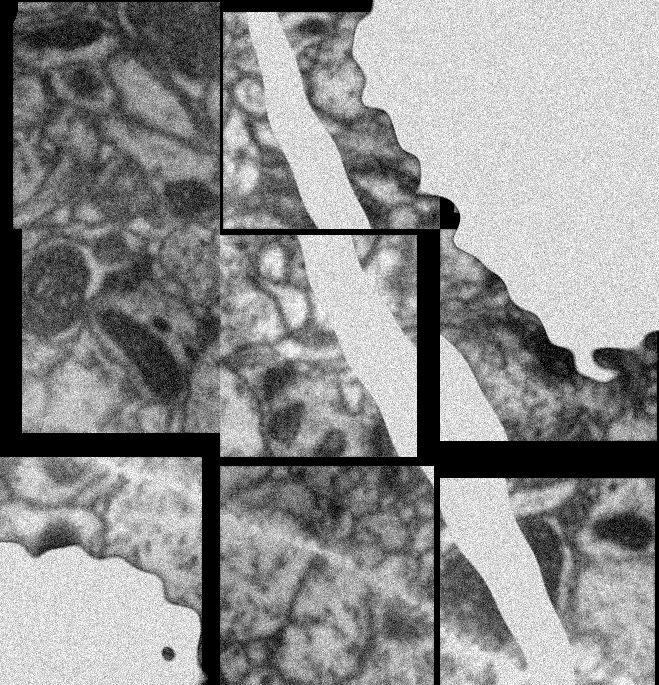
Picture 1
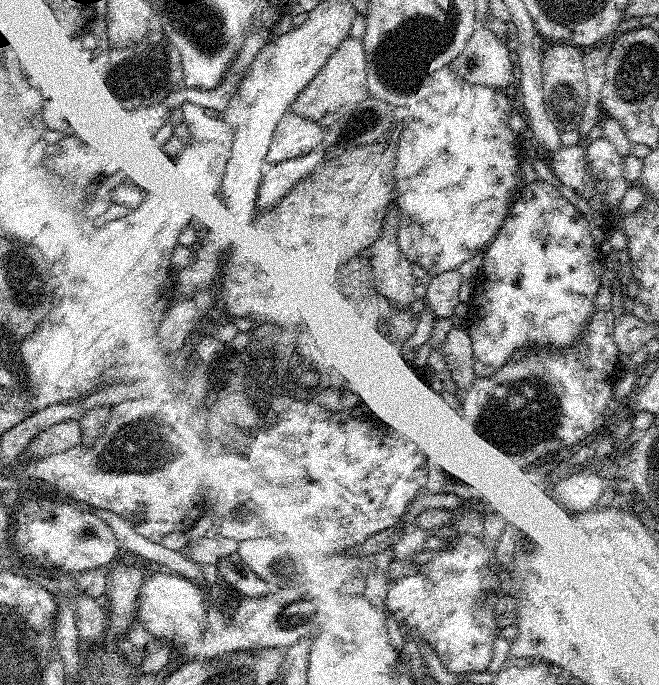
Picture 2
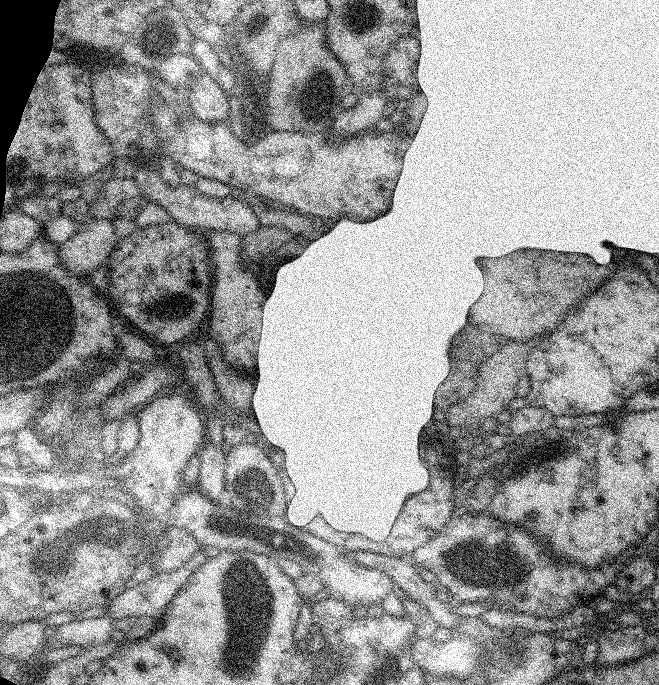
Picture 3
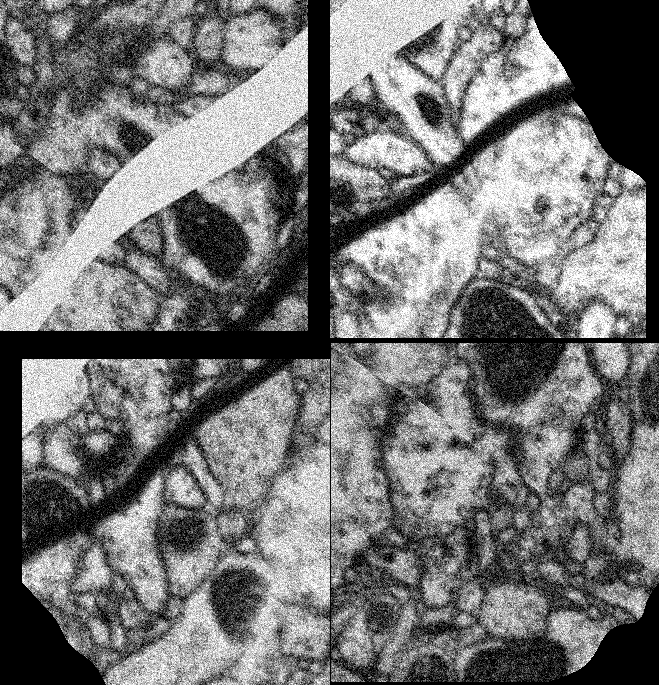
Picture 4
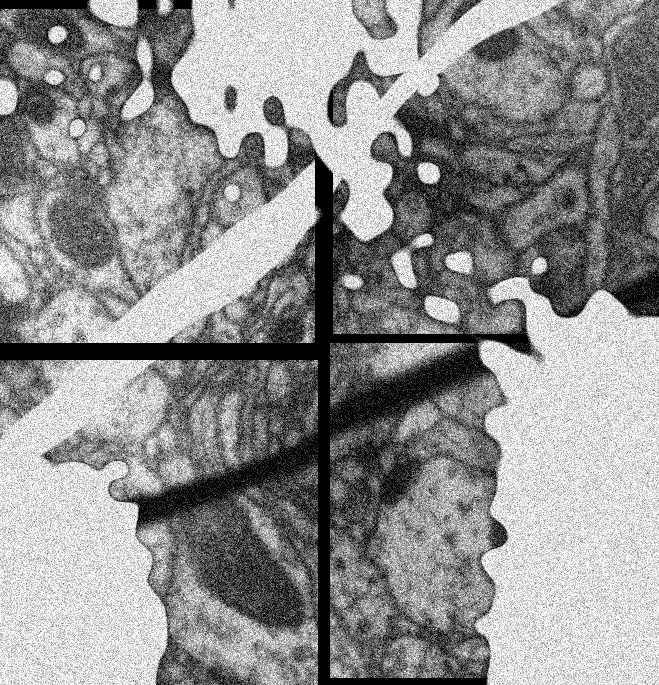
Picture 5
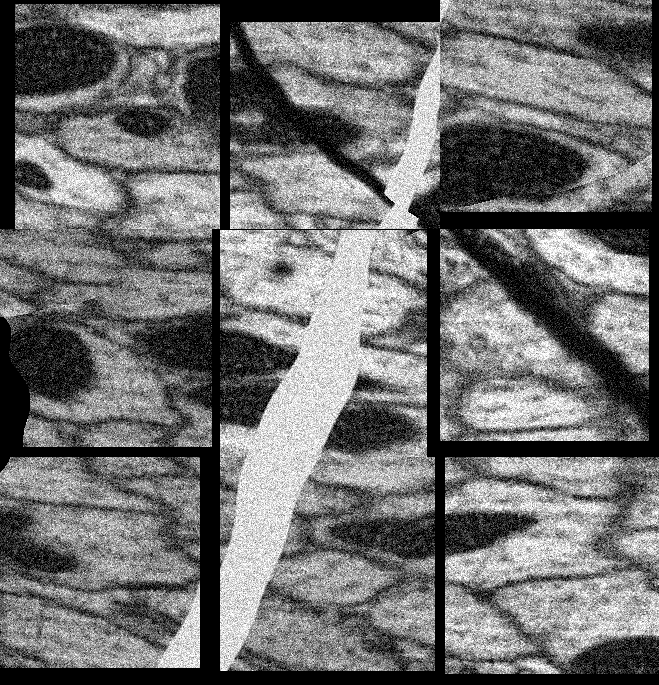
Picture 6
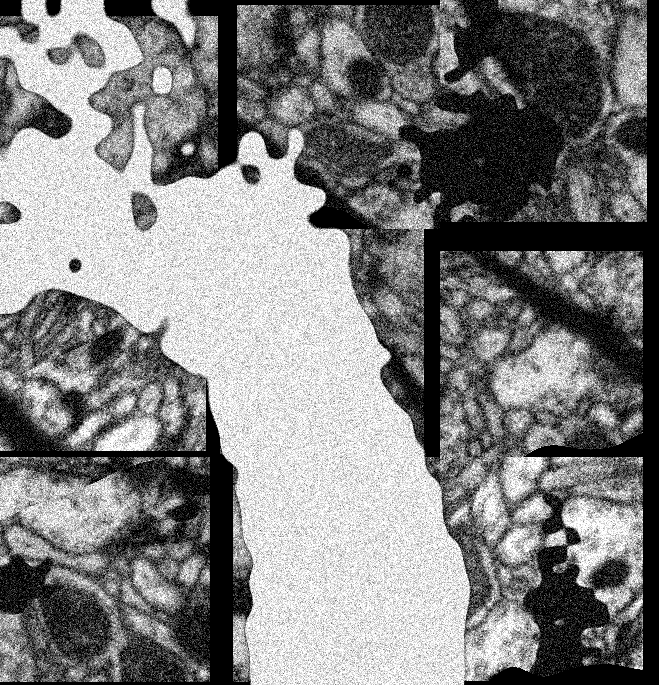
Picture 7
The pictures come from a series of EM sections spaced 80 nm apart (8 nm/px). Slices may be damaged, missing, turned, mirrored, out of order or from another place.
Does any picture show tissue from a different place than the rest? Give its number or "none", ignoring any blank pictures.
6

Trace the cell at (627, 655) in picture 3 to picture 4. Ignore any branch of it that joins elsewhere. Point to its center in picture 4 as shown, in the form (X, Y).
(619, 423)

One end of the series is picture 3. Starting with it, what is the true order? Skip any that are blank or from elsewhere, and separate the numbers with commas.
3, 2, 4, 1, 7, 5

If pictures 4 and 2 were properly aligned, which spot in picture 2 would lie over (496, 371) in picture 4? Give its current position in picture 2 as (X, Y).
(516, 379)

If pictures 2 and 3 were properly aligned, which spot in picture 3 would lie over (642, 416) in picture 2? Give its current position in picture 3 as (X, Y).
(585, 649)

